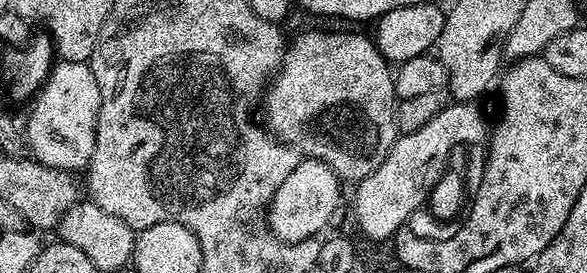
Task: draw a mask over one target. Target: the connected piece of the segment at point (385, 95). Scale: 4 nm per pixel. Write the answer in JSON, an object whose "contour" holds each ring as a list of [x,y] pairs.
{"contour":[[[304,32],[291,37],[282,67],[271,77],[262,97],[262,124],[276,139],[297,152],[330,166],[341,181],[364,180],[386,158],[397,138],[394,72],[371,39],[356,32]]]}

